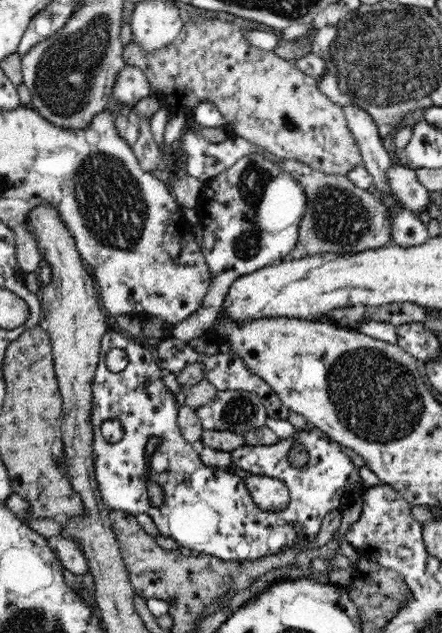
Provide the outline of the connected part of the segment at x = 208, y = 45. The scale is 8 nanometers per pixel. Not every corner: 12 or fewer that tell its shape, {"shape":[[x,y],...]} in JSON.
{"shape":[[232,22],[126,64],[179,118],[210,100],[278,158],[363,165],[342,108]]}

